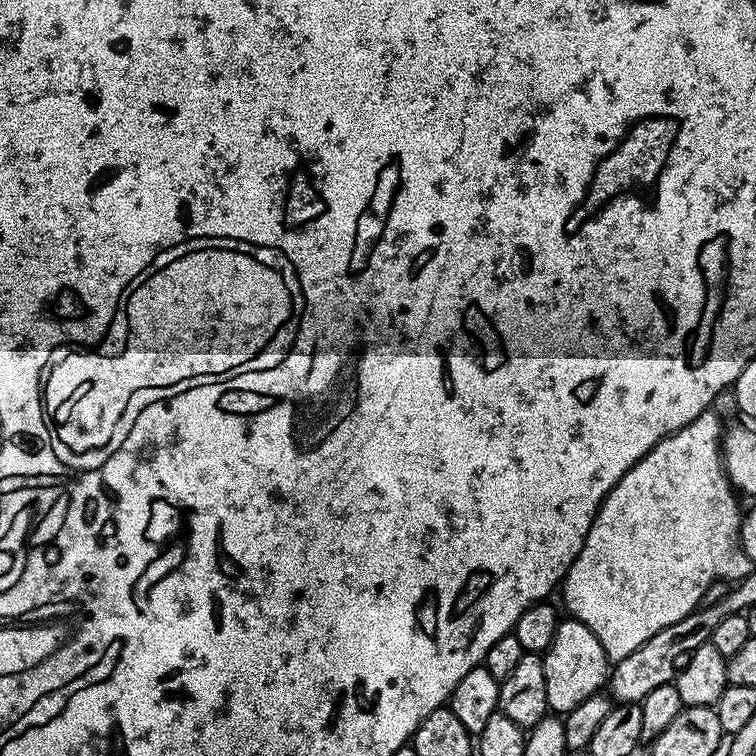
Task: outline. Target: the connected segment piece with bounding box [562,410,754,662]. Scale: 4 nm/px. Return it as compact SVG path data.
M709 410L702 413L694 422L690 422L682 430L670 434L666 439L659 440L642 459L635 464L627 474L608 492L608 497L600 504L600 509L596 511L594 522L590 526L590 534L586 534L586 542L574 558L570 570L564 575L562 581L562 593L564 592L564 604L568 607L567 615L571 619L582 622L598 638L606 658L610 662L615 662L626 658L626 654L634 654L642 642L654 638L658 630L666 630L666 626L674 626L674 622L682 622L695 610L701 607L703 596L707 594L708 587L715 580L732 580L739 582L747 578L754 570L753 561L746 558L746 554L740 549L740 521L742 519L742 508L736 505L738 499L734 491L732 482L724 470L724 457L722 455L722 427L720 420L715 416L715 411Z

